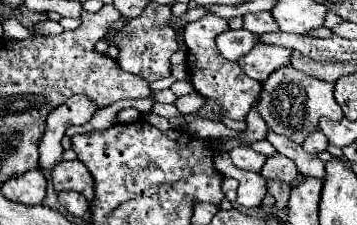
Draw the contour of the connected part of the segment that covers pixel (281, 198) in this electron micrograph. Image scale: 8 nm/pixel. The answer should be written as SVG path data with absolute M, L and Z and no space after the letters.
M267 183L267 193L271 193L275 197L275 205L279 209L287 207L289 191L291 191L291 185L287 185L287 183Z

